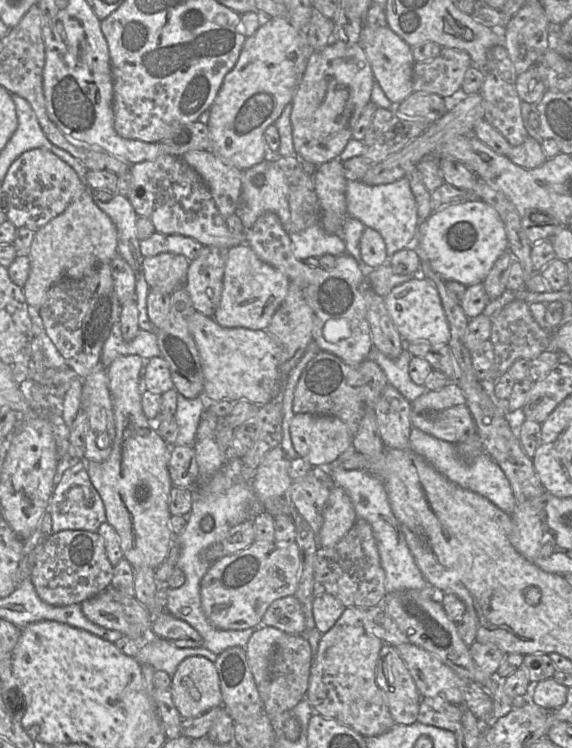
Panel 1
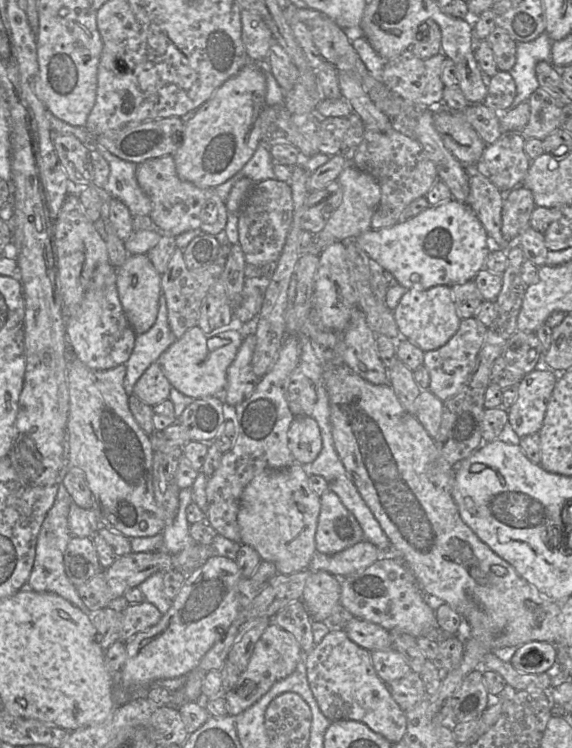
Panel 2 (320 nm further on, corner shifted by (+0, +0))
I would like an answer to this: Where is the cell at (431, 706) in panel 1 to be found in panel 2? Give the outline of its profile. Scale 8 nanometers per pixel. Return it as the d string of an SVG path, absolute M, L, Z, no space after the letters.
M409 672L405 677L387 685L393 699L406 712L423 699L429 699L420 673Z

